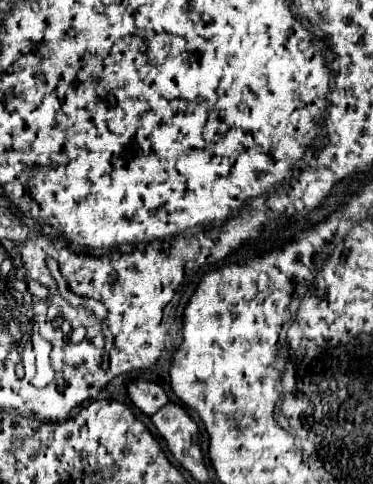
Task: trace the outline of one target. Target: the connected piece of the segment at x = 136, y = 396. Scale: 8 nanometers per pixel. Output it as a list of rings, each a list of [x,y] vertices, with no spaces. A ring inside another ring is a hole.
[[[132,381],[128,385],[128,395],[132,399],[132,403],[144,413],[144,415],[154,415],[158,409],[162,409],[168,403],[168,395],[166,391],[152,381]]]

